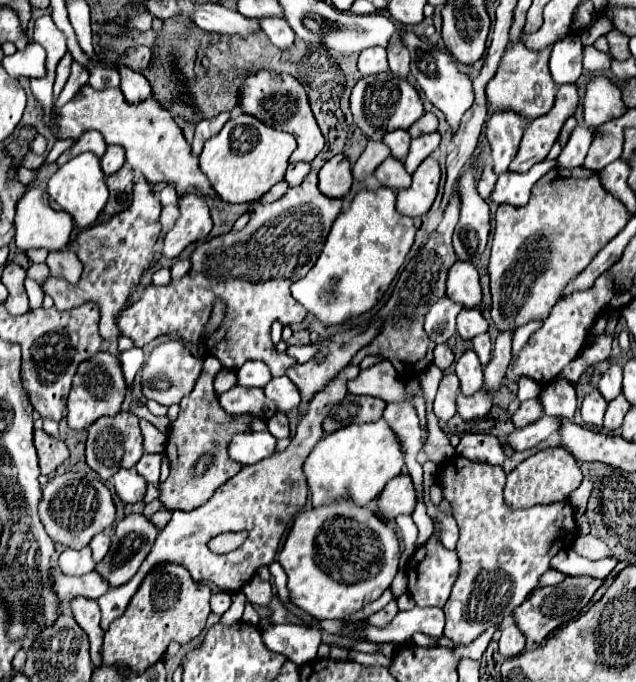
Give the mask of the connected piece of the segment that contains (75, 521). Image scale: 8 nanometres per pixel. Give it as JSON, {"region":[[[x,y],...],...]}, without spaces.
{"region":[[[63,473],[51,479],[43,487],[43,499],[39,503],[39,517],[45,531],[55,543],[71,549],[81,549],[89,545],[91,537],[109,529],[115,521],[115,505],[109,489],[99,479],[89,479],[81,473]]]}

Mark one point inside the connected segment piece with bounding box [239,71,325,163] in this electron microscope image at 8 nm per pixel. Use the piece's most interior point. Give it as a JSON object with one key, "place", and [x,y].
{"place":[279,100]}

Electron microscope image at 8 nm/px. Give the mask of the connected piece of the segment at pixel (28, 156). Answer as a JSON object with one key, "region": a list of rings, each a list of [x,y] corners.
{"region":[[[25,153],[23,157],[21,157],[21,161],[19,161],[19,165],[21,167],[27,167],[27,169],[39,169],[41,167],[41,163],[43,163],[43,155],[39,157],[39,155],[35,155],[35,153]]]}

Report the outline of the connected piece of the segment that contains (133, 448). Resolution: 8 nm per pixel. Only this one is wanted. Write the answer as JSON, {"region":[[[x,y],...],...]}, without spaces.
{"region":[[[121,411],[121,413],[113,415],[113,417],[101,417],[101,419],[97,419],[87,429],[87,441],[85,441],[85,459],[87,459],[87,465],[95,473],[99,473],[101,481],[105,483],[121,467],[125,467],[125,469],[135,467],[135,463],[143,455],[141,441],[143,441],[143,437],[141,437],[141,431],[139,431],[139,417],[137,415]]]}

